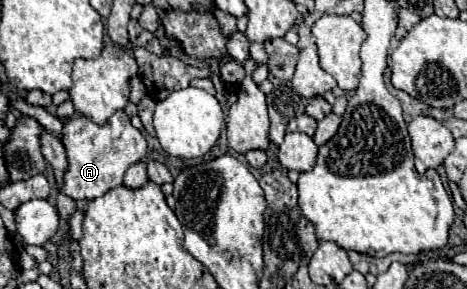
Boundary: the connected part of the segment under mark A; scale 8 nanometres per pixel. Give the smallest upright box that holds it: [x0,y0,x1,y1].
[59,111,147,201]

